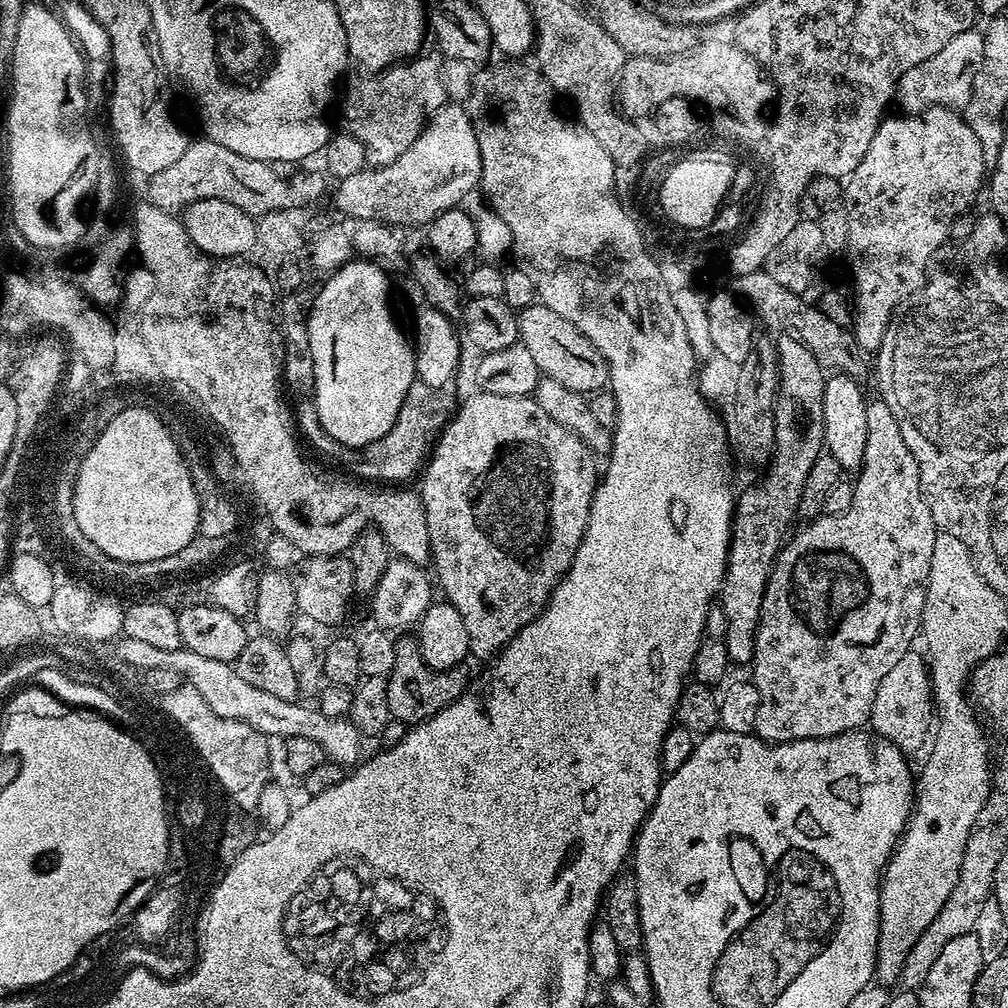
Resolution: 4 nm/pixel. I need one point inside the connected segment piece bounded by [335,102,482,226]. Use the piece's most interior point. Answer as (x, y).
(439, 169)

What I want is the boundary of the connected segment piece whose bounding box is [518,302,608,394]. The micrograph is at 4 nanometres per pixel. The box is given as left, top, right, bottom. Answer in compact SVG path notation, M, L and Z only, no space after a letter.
M537 302L519 309L518 323L519 343L530 350L534 364L544 376L554 378L554 382L562 382L562 386L570 386L570 390L585 394L601 391L607 385L608 365L584 335L573 324L566 322L566 318L562 318L562 314L554 314L554 310Z

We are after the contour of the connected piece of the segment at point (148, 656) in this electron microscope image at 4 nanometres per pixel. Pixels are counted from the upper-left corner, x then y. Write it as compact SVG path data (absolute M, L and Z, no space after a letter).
M129 636L117 639L114 647L116 647L116 656L122 663L137 668L141 673L152 670L154 666L162 666L164 670L174 670L193 688L196 688L198 694L202 694L202 698L206 698L206 706L210 706L210 710L214 710L214 714L218 714L222 718L234 718L246 722L250 726L254 726L254 730L258 730L263 736L269 738L275 738L275 736L310 738L310 742L318 742L318 746L322 746L325 757L334 764L352 766L361 759L360 743L362 743L362 737L360 731L352 725L351 720L330 718L326 714L322 714L319 707L307 708L306 705L300 704L304 702L274 698L274 694L266 694L266 690L258 690L258 686L250 686L250 682L246 682L246 678L242 678L242 674L238 674L232 664L217 662L214 658L205 658L203 654L194 654L194 650L183 646L174 650L157 650L155 646L149 646L146 642L141 642L139 638L130 638Z

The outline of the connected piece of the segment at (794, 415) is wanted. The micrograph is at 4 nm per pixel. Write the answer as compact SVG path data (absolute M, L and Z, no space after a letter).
M781 335L780 341L775 341L776 364L780 368L780 382L776 390L776 405L774 406L774 422L776 423L776 448L772 452L772 459L763 473L764 481L761 484L752 484L744 493L739 493L732 513L732 537L728 547L728 570L724 580L720 583L718 607L724 611L726 632L723 636L724 645L728 651L728 659L733 665L751 665L754 646L756 645L756 631L760 625L760 611L762 598L768 585L768 576L776 564L776 557L781 548L789 539L788 527L792 519L797 519L802 498L802 486L806 486L806 474L810 474L810 466L825 451L824 446L824 419L822 418L822 394L824 393L825 369L806 350L806 346L799 344L792 336Z

